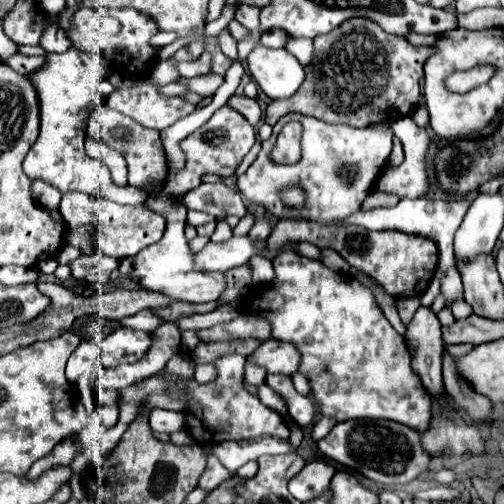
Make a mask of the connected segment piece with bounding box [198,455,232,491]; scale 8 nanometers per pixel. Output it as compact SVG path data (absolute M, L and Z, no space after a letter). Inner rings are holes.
M210 455L206 469L198 479L198 487L204 491L212 491L212 487L218 487L224 479L228 479L228 475L232 475L232 473L224 471L224 467L220 467L220 461L214 455Z

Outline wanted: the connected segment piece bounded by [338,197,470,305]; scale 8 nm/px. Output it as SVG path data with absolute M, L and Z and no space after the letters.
M426 197L420 199L400 199L400 203L396 207L390 209L372 209L372 211L358 211L354 215L350 215L348 219L340 221L338 225L360 225L364 229L396 229L396 231L404 231L404 233L416 233L416 235L424 235L430 237L432 241L438 243L440 249L440 261L438 261L438 269L434 273L434 279L430 283L430 287L426 289L426 293L420 297L422 305L432 305L432 301L440 295L440 281L446 275L446 271L450 267L456 265L454 259L454 251L452 251L452 239L456 229L460 227L466 211L468 211L468 201L466 199L446 199L446 201L432 201Z

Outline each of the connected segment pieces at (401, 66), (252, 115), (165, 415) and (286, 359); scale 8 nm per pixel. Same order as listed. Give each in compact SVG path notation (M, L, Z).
M370 19L344 21L338 29L314 39L314 61L304 67L304 83L292 97L270 101L266 107L266 123L276 125L276 121L286 113L302 113L326 123L344 123L352 127L392 123L416 109L420 101L420 77L424 77L422 67L434 53L436 47L414 47L400 35L388 35Z
M232 95L232 97L228 99L228 107L232 107L232 109L240 111L240 113L248 119L248 123L250 123L250 125L256 125L256 123L260 121L260 117L262 117L262 111L260 111L258 103L256 103L254 99L248 99L248 97Z
M150 409L148 413L152 431L160 433L174 433L184 429L184 415L180 411L168 411L168 409Z
M276 339L260 343L260 347L248 359L264 367L268 373L284 373L284 375L296 373L300 365L300 353L296 351L296 347Z

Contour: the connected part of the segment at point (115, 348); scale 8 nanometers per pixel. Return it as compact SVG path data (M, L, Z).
M118 329L100 343L100 357L104 367L116 367L120 363L136 363L150 349L152 337L144 331Z

